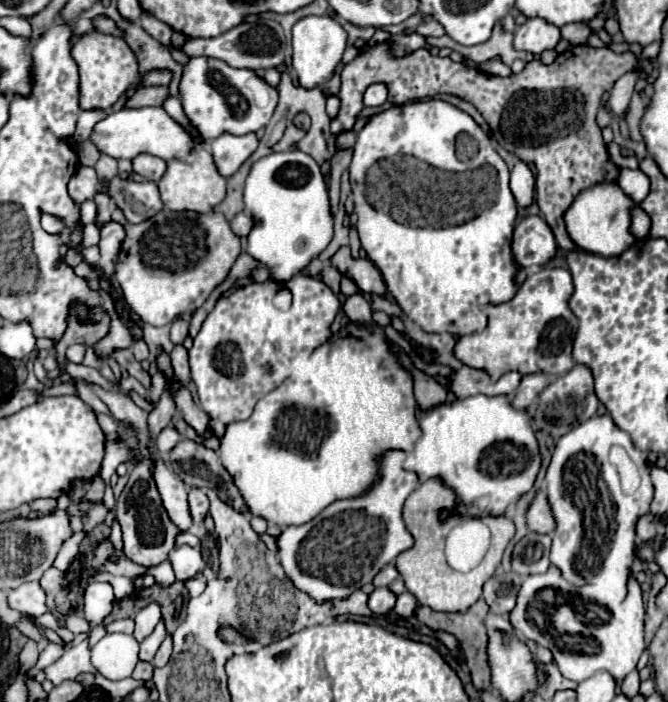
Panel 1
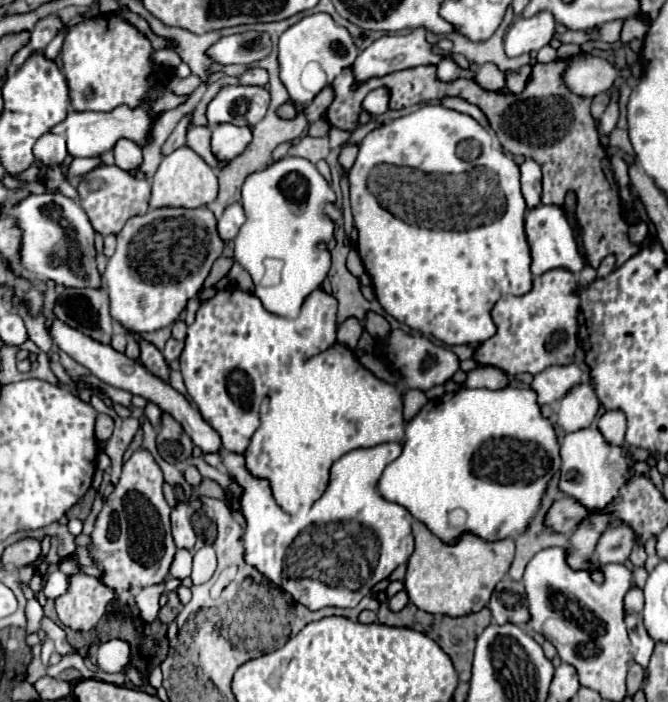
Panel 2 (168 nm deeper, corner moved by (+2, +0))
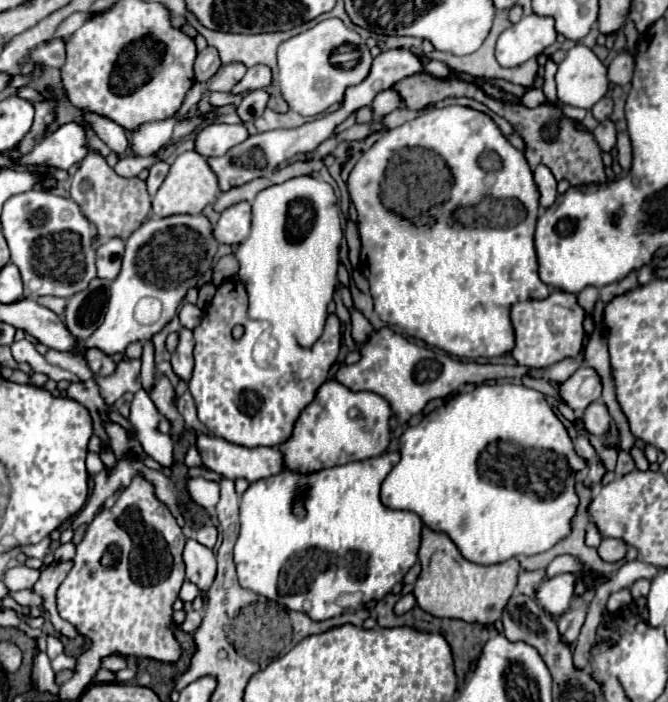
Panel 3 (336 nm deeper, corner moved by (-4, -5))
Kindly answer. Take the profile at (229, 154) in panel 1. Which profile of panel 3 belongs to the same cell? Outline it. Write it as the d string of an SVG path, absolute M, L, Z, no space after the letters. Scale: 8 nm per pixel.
M211 124L197 134L195 150L203 156L223 156L247 138L249 132L243 124Z

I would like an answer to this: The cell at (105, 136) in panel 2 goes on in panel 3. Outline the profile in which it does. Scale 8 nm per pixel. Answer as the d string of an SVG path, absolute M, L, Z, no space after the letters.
M67 122L55 132L43 138L33 152L19 156L17 164L37 166L37 168L63 168L79 164L89 154L89 142L85 134L85 124Z

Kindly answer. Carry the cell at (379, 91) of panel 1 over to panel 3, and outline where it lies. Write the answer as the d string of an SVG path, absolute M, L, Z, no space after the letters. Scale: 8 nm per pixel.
M383 90L375 96L371 108L373 108L375 116L381 118L381 116L387 116L389 112L393 112L395 108L399 108L399 104L401 104L401 96L395 90Z

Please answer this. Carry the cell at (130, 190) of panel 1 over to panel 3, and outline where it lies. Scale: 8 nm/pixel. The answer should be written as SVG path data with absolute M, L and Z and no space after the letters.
M93 150L87 154L87 158L81 162L81 168L71 178L71 198L81 206L89 222L97 226L101 238L127 240L151 212L151 196L145 182L139 178L123 178L115 174L115 170L107 166L105 158Z

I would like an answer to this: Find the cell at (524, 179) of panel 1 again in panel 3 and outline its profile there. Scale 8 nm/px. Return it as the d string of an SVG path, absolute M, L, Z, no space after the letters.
M537 166L533 170L533 178L535 178L537 190L539 190L539 206L549 208L557 196L557 180L553 178L553 174L547 166Z

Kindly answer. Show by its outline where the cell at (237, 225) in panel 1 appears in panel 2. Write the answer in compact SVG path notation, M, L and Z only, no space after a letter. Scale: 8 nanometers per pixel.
M233 203L231 207L225 207L223 215L217 219L219 237L221 237L223 241L235 239L235 235L239 233L239 229L241 229L243 223L245 223L245 213L243 213L241 203Z

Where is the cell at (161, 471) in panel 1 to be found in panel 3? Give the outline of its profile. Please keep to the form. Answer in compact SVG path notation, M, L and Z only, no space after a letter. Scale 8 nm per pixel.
M187 538L183 550L183 562L185 562L187 580L197 584L199 590L207 590L217 570L213 550L199 544L195 538Z

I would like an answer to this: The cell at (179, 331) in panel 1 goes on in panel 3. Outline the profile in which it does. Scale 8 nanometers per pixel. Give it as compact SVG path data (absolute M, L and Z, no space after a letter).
M183 328L179 332L179 346L177 346L175 354L171 356L173 370L183 380L189 380L189 372L193 372L193 346L195 346L193 332Z

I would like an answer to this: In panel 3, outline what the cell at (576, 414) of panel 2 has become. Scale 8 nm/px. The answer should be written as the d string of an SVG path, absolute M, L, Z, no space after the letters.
M597 400L593 404L587 406L587 410L583 412L583 426L589 434L599 434L599 436L605 436L611 428L611 416L609 416L609 410L607 406Z

